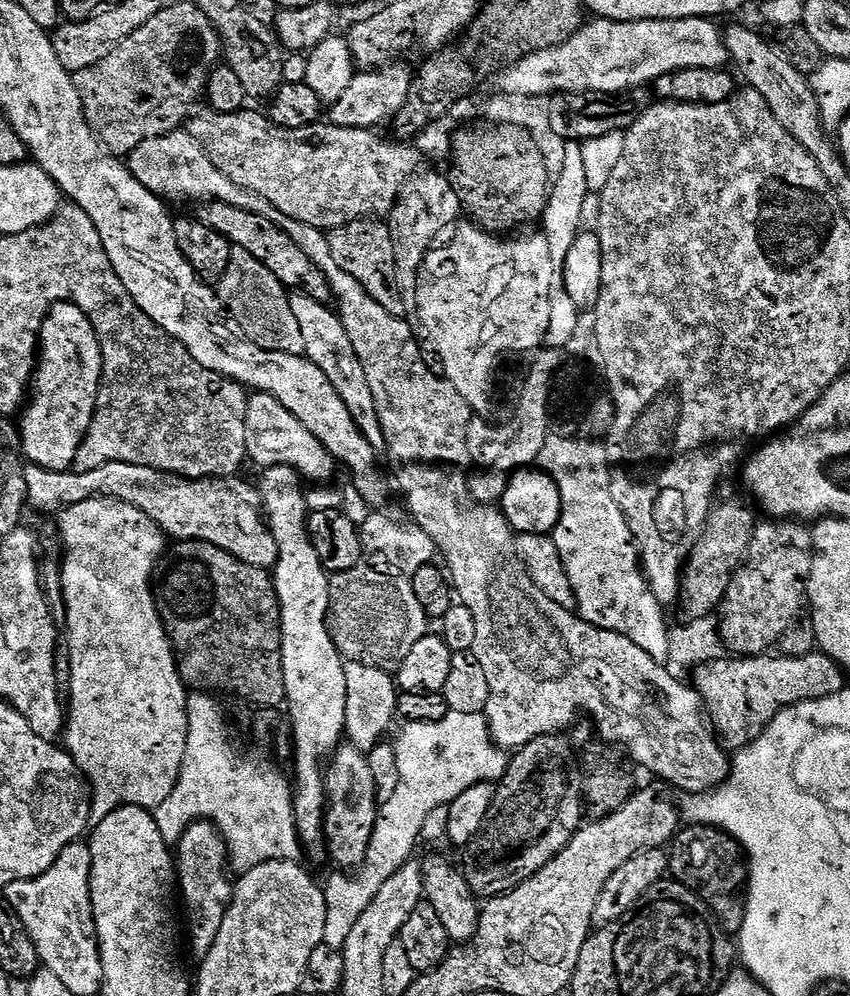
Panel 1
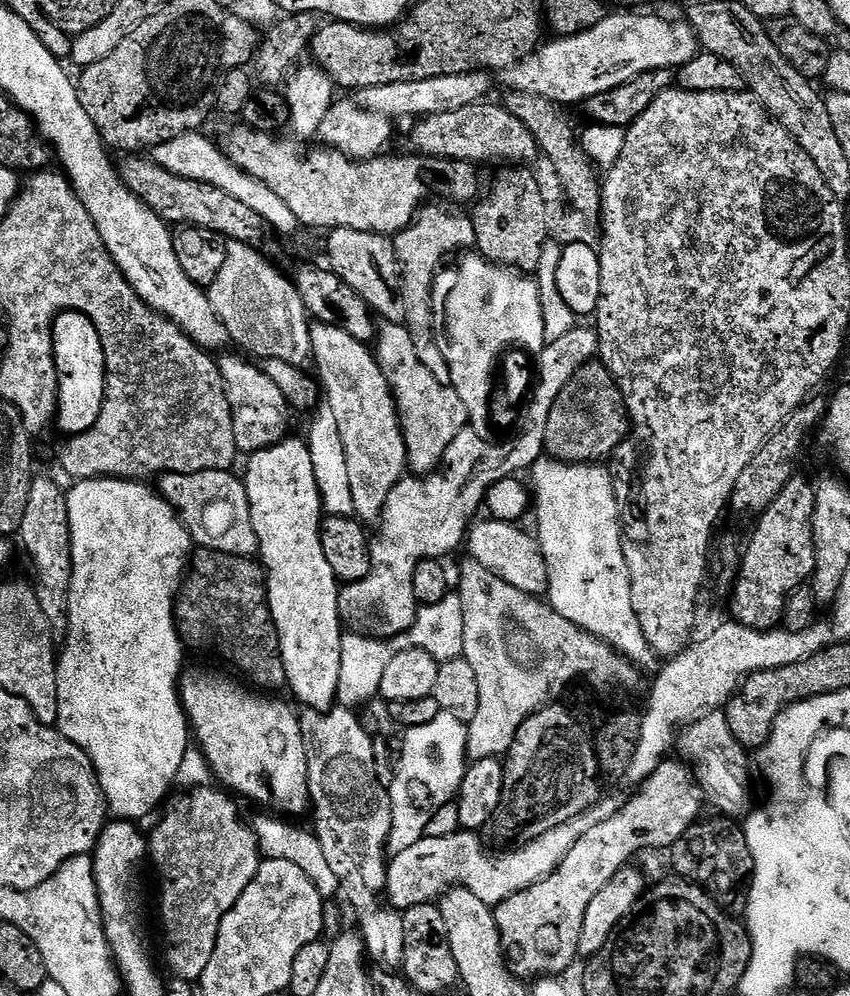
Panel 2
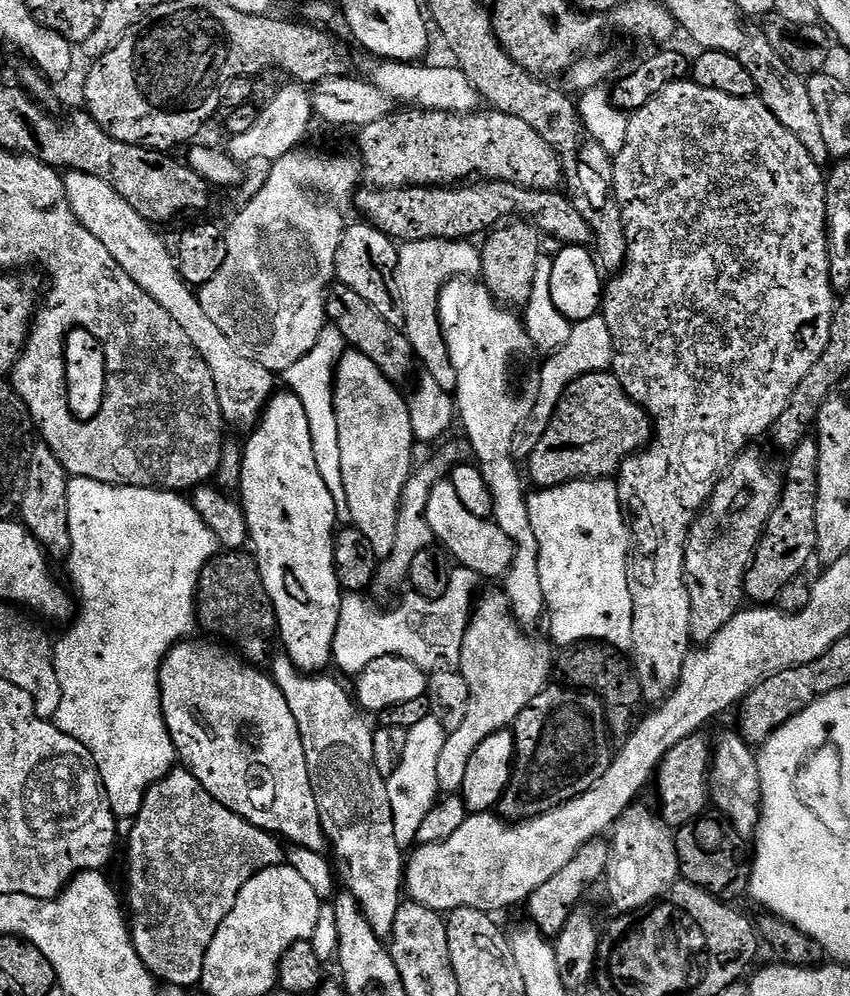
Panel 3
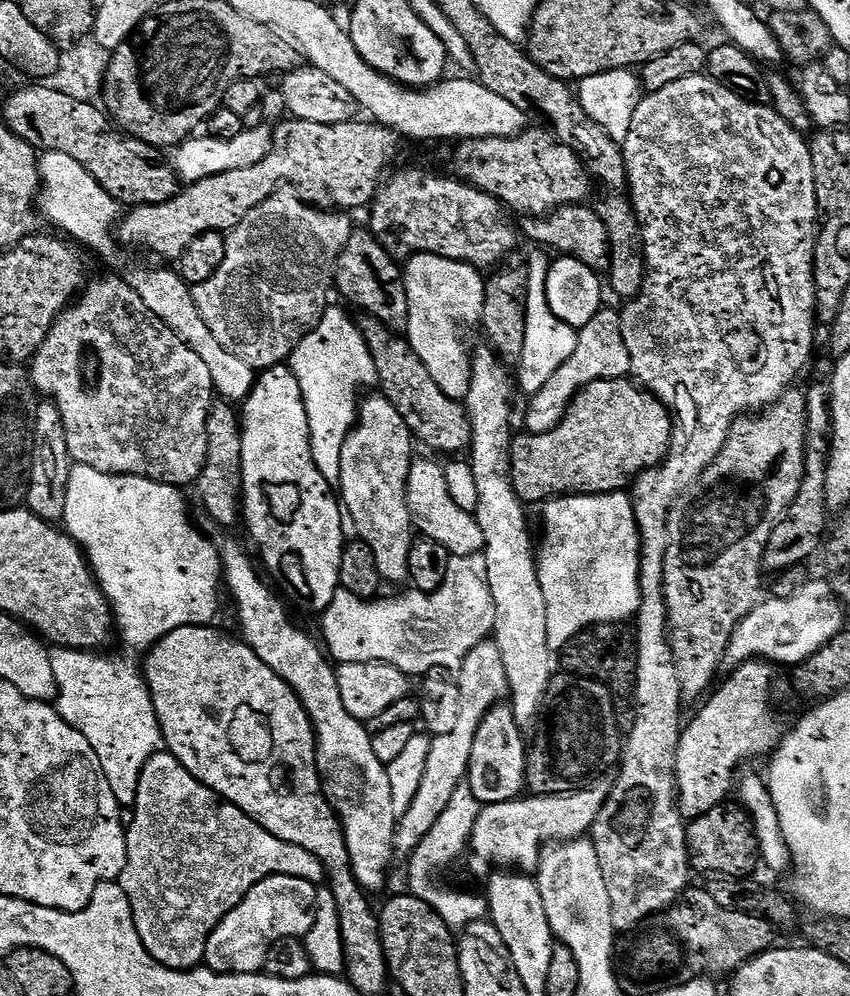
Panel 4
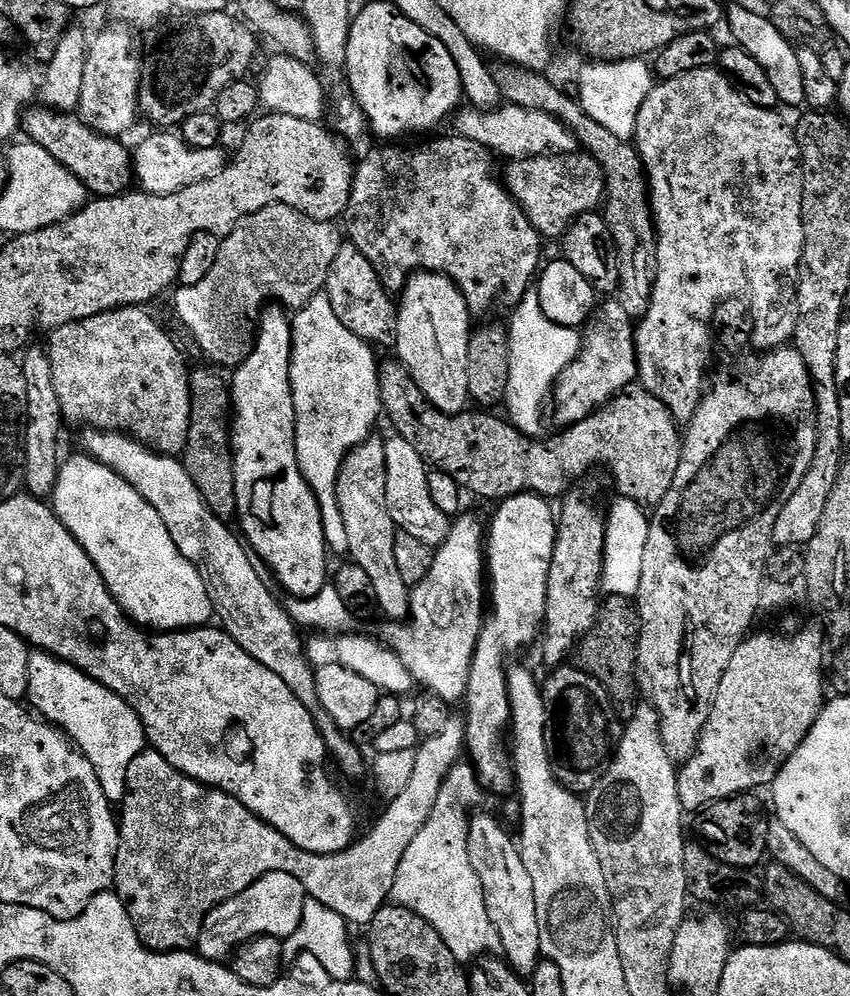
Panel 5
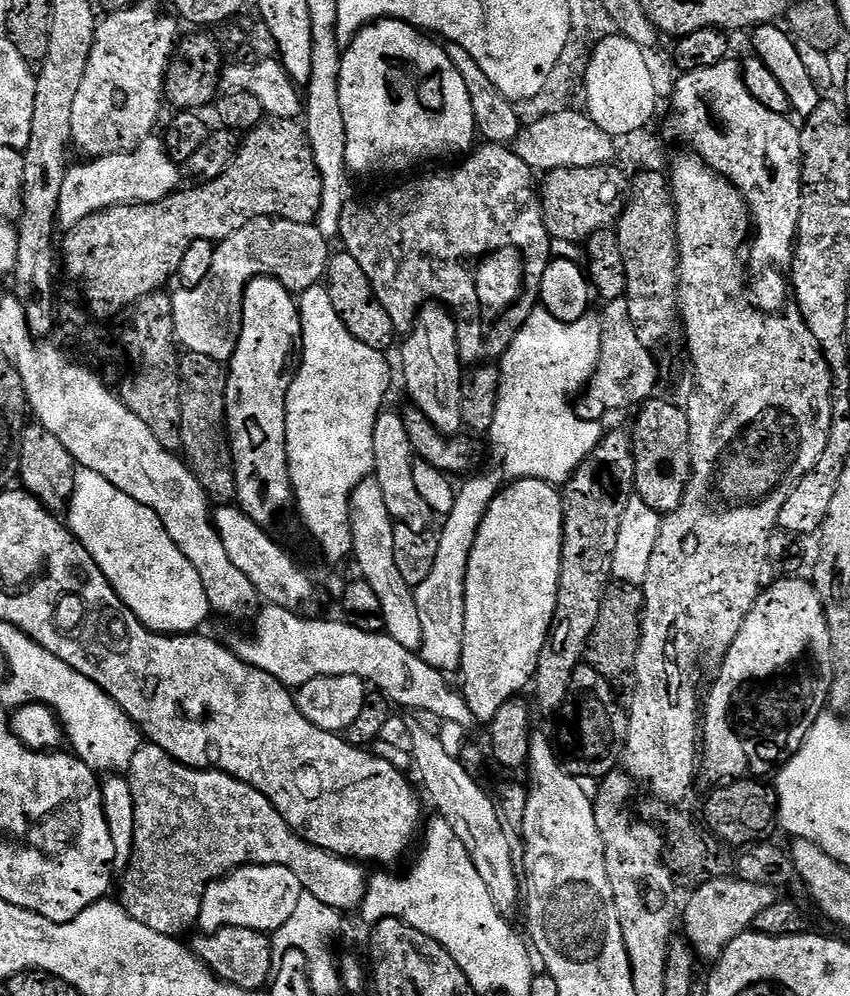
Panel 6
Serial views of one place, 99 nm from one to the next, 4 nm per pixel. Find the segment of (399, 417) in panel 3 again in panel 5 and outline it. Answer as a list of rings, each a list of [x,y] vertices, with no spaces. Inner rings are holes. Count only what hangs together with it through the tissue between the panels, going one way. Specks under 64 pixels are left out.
[[[369,438],[359,444],[344,459],[340,476],[336,480],[336,507],[342,517],[342,533],[348,539],[348,552],[351,563],[366,570],[373,583],[375,603],[385,612],[389,621],[409,619],[410,588],[399,576],[395,562],[395,540],[398,533],[392,515],[386,511],[386,454],[384,440]]]

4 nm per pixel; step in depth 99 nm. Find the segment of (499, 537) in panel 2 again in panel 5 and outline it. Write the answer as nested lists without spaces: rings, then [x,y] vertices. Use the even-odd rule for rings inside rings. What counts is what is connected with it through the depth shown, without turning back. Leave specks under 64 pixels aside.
[[[392,434],[384,440],[384,453],[386,454],[386,498],[384,506],[386,511],[392,515],[392,520],[396,523],[397,529],[401,532],[409,532],[418,541],[424,542],[431,546],[439,546],[444,543],[448,536],[450,527],[450,518],[430,498],[428,489],[429,469],[426,467],[424,460],[402,438],[399,434]]]

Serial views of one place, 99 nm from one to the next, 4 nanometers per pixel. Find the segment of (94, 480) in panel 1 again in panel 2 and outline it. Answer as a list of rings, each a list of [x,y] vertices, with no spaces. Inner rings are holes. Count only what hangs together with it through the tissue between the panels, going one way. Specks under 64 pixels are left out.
[[[202,470],[194,474],[165,472],[159,477],[158,491],[184,521],[193,541],[201,549],[252,558],[259,553],[260,543],[258,534],[254,534],[250,498],[243,479],[232,475],[231,471],[218,470]]]

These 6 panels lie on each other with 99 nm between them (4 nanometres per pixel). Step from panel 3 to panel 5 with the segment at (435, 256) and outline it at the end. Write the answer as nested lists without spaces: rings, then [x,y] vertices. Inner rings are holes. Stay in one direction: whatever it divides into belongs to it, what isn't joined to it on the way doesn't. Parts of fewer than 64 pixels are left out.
[[[413,272],[398,296],[395,359],[410,374],[429,404],[442,414],[458,416],[470,404],[468,347],[474,331],[468,299],[455,280],[438,272]]]

